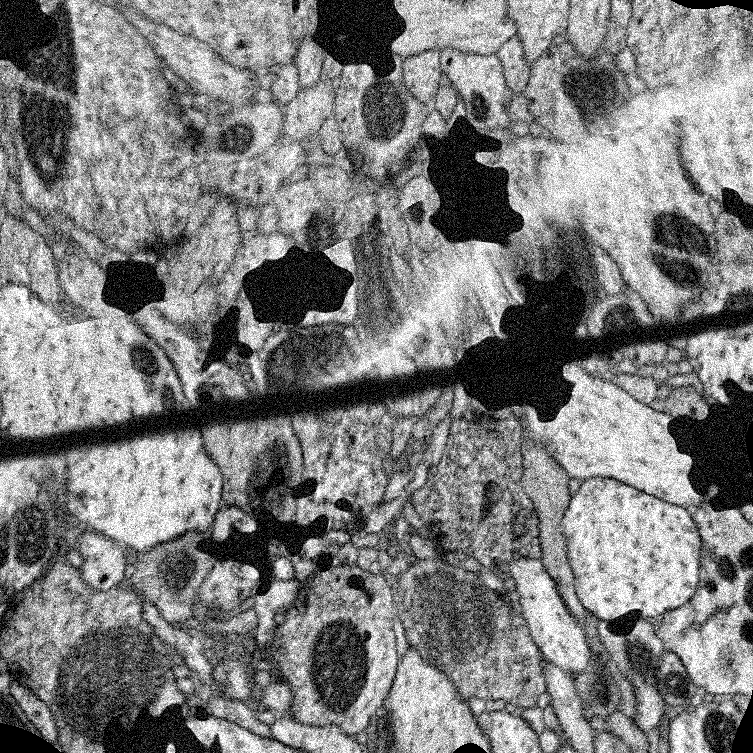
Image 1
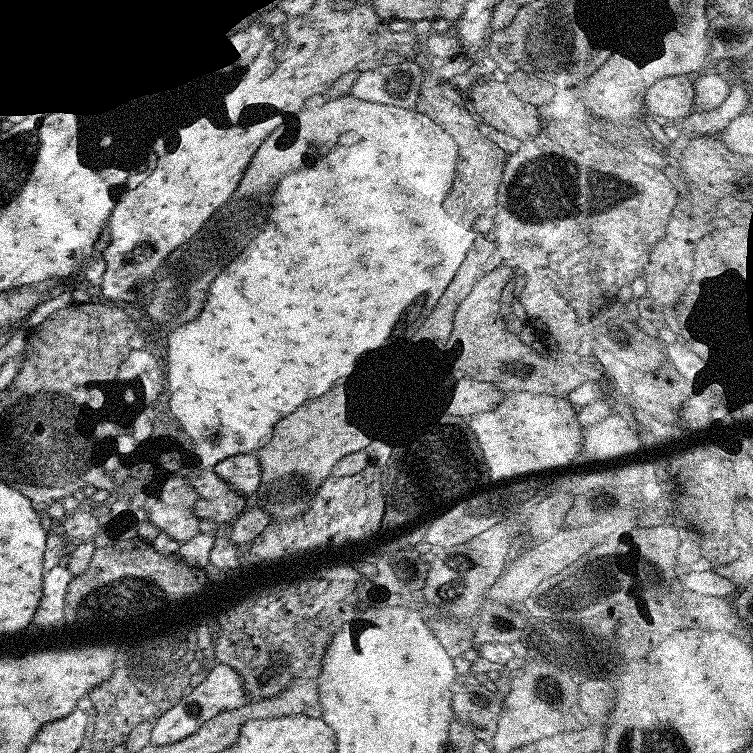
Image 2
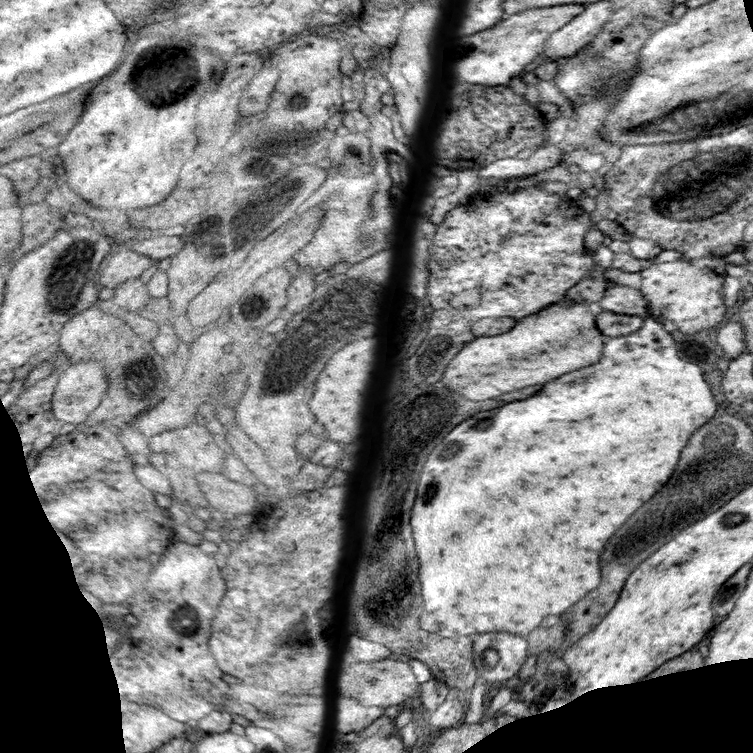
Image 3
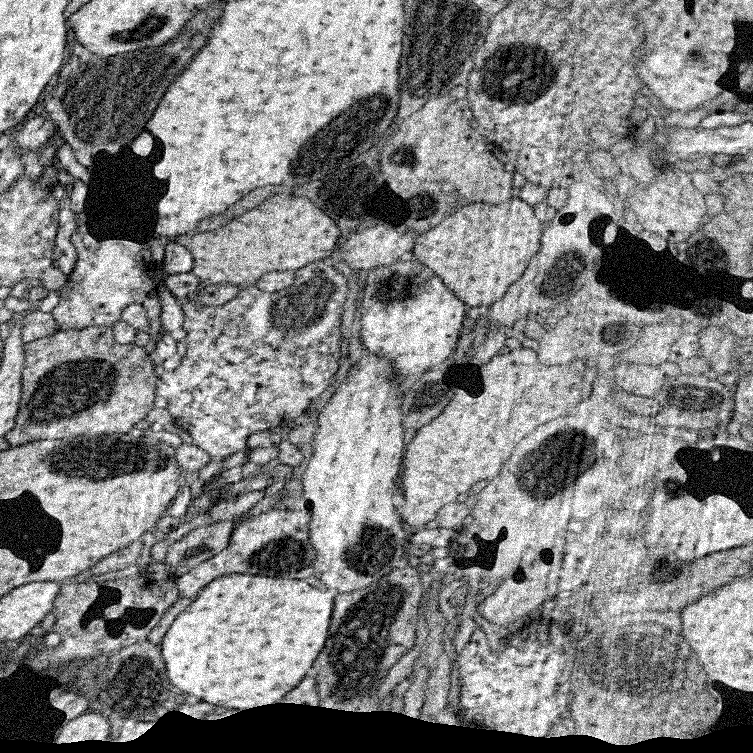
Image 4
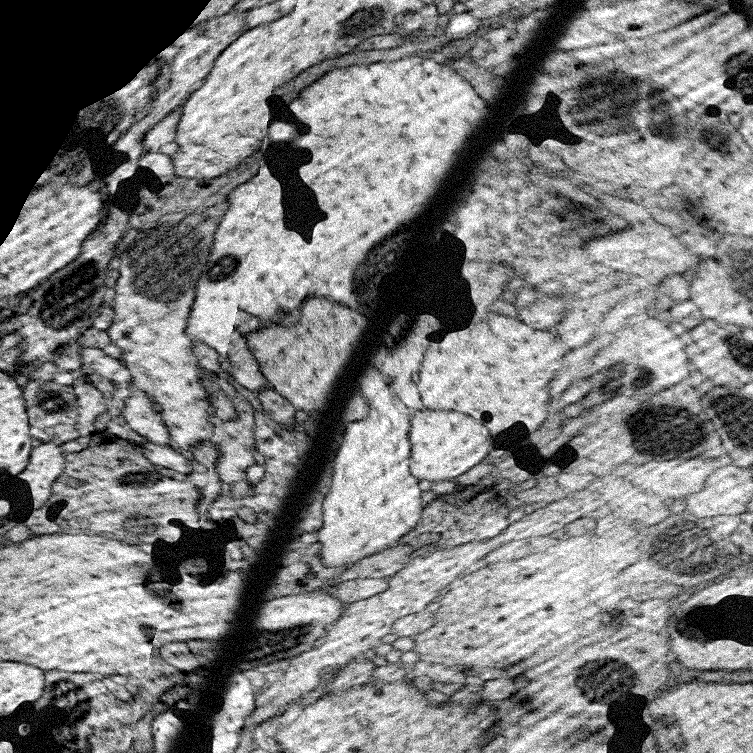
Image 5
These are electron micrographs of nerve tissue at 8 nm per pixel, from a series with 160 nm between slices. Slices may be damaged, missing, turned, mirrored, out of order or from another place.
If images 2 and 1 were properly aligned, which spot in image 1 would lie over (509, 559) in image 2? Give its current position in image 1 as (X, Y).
(472, 299)

